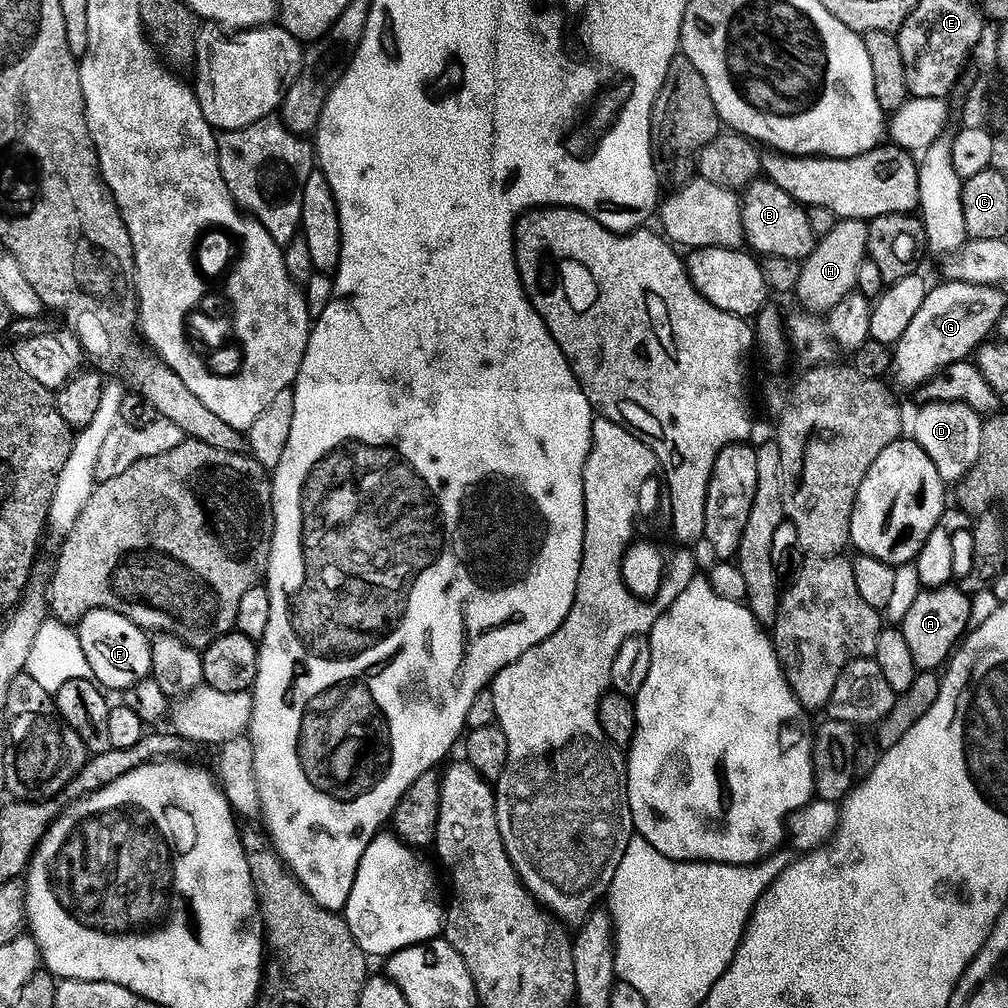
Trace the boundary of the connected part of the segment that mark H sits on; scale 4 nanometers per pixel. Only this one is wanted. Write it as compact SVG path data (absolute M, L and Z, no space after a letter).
M840 218L830 232L817 239L811 254L801 261L794 296L805 311L826 314L842 298L855 291L858 265L867 255L867 223L858 219Z

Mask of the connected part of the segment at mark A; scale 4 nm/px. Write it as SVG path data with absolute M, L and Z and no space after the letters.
M956 586L925 587L914 598L910 610L906 611L906 616L898 627L905 636L906 645L909 646L910 656L917 669L939 669L951 657L969 627L968 615L972 612L971 602L973 601L970 596Z

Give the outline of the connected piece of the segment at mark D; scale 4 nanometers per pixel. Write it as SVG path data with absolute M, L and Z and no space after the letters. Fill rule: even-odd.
M929 400L922 404L912 416L911 439L915 440L918 446L922 446L922 450L926 450L926 458L934 462L934 470L938 470L942 479L946 482L963 480L964 475L975 466L976 459L980 457L984 446L984 426L981 413L976 412L962 401Z

